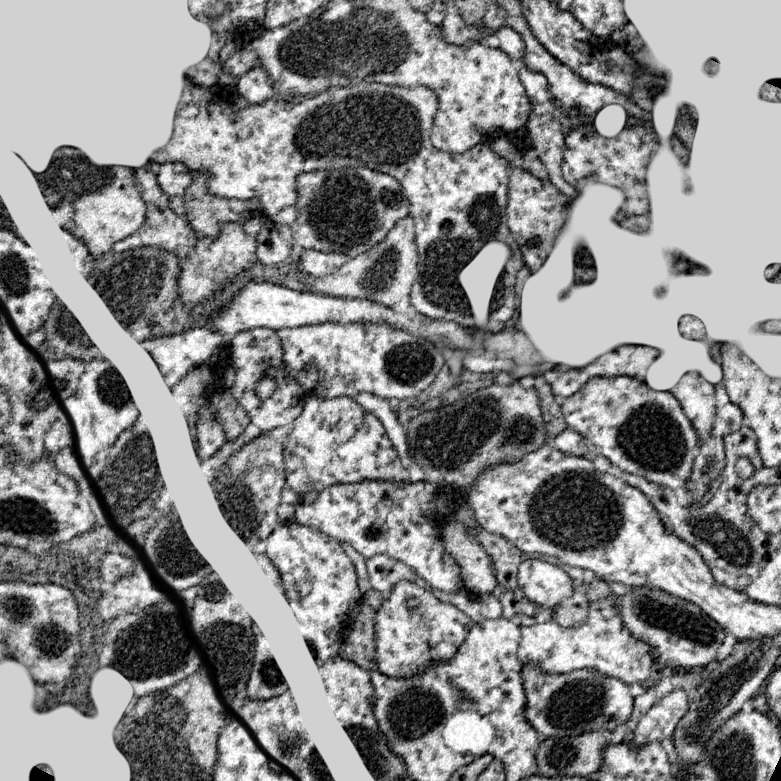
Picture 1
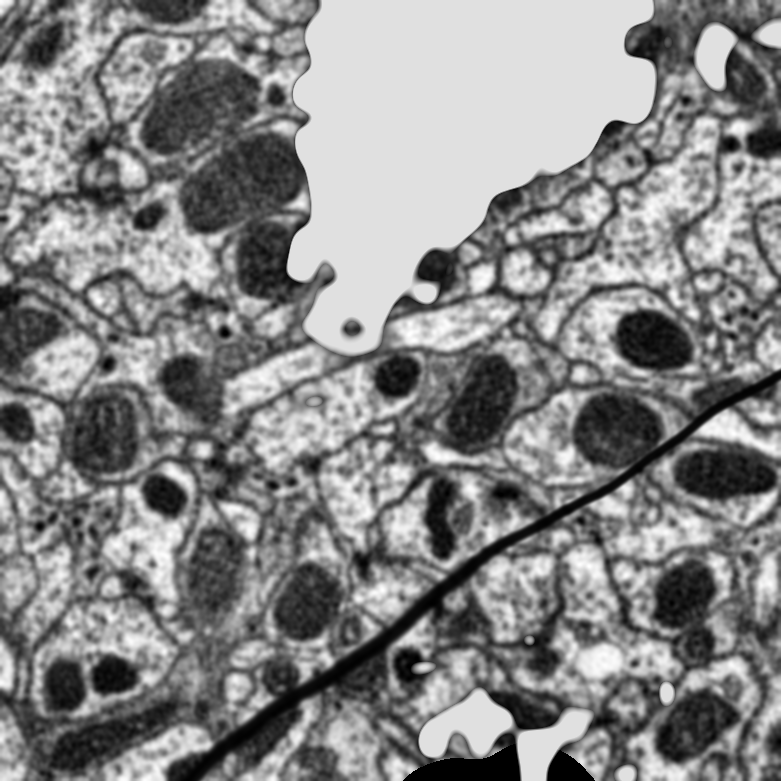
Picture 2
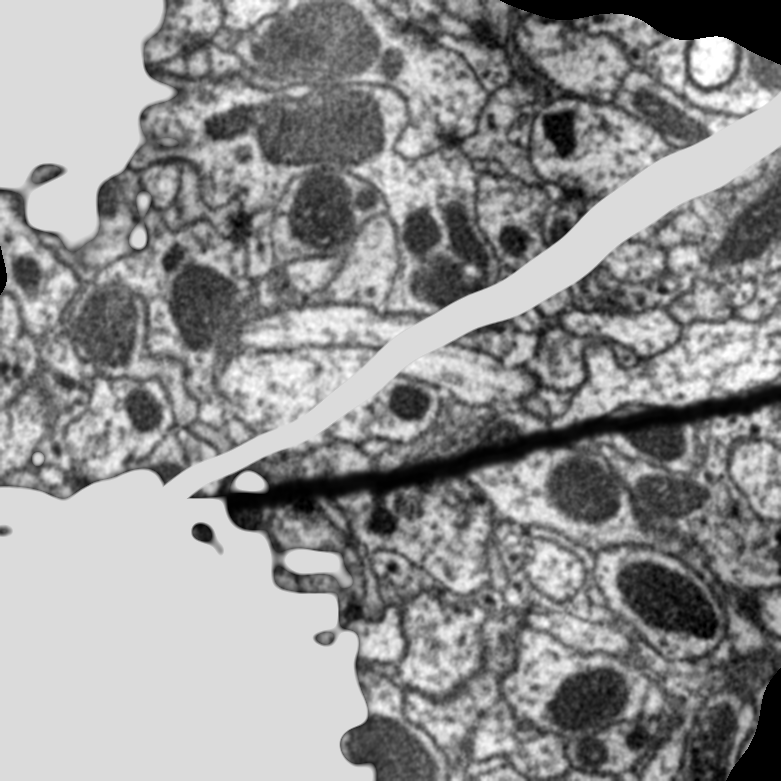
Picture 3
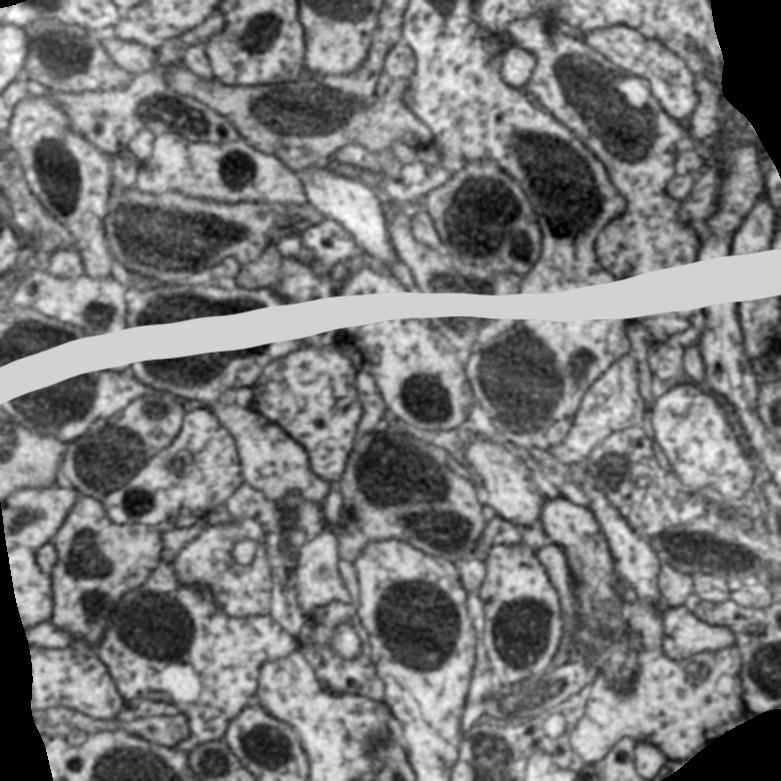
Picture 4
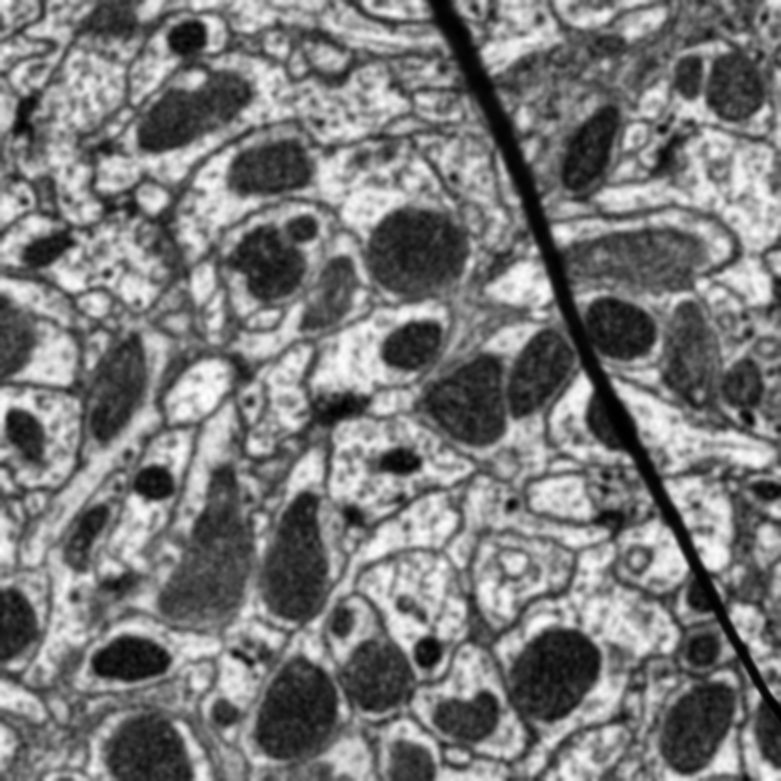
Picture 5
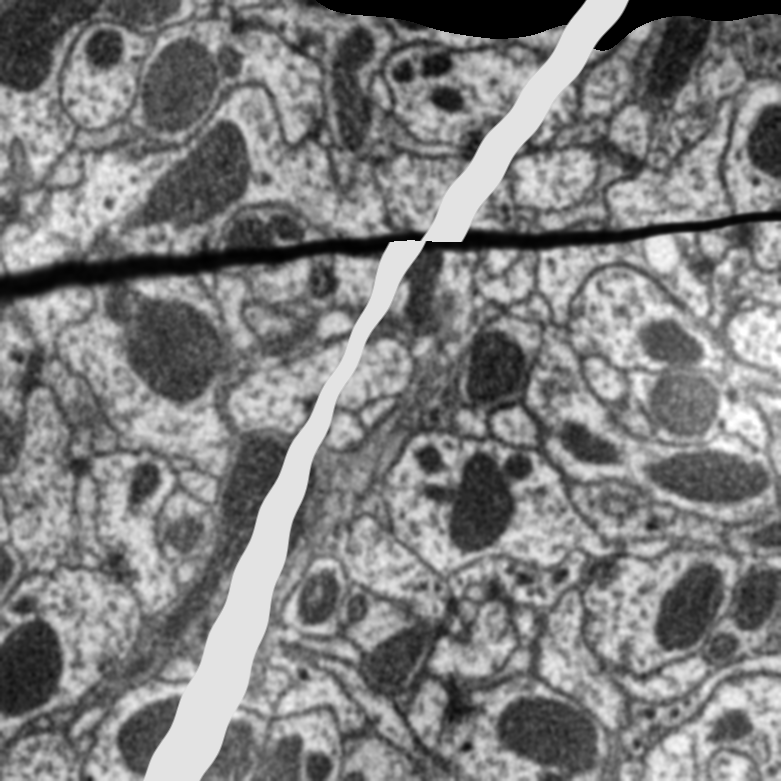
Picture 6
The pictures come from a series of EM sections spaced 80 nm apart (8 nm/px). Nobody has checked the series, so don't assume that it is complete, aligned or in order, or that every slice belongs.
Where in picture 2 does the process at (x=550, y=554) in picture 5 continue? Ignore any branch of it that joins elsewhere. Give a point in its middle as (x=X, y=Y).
(x=518, y=596)

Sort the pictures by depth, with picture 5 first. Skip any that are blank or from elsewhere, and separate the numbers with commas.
5, 4, 1, 2, 3, 6

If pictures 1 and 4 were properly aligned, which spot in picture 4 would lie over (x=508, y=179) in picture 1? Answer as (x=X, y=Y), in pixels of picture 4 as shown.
(x=618, y=358)

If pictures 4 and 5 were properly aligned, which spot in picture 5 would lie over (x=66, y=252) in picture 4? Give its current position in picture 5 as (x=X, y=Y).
(x=198, y=670)

